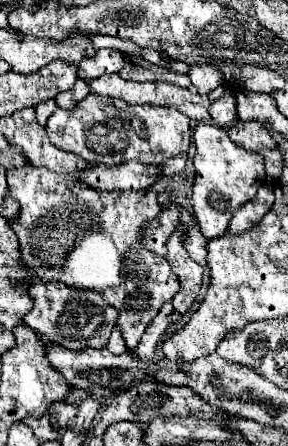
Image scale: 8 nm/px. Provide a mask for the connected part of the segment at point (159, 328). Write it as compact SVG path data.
M167 302L162 306L160 312L158 312L158 316L154 316L154 318L152 318L152 322L148 324L146 332L142 334L142 338L140 338L138 346L132 350L132 354L134 354L136 358L150 358L150 356L154 354L156 344L160 342L162 334L164 334L164 332L168 330L168 326L172 324L170 315L173 310L172 303Z

